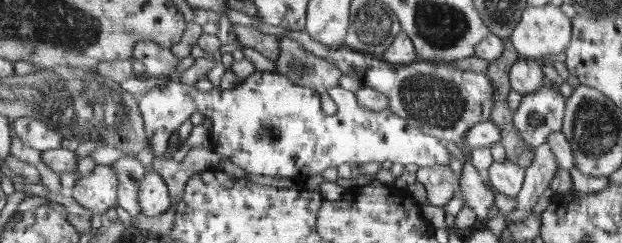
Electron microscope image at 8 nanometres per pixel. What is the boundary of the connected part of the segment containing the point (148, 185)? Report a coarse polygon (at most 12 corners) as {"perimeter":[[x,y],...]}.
{"perimeter":[[155,169],[142,179],[143,214],[158,217],[171,207],[168,184]]}

